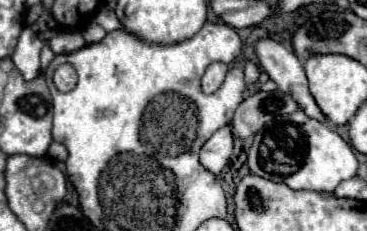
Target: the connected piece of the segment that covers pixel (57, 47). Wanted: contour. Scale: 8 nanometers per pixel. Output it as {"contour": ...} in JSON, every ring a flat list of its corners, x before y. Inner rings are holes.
{"contour":[[60,32,49,40,49,44,56,54,73,53,87,45,80,32]]}

